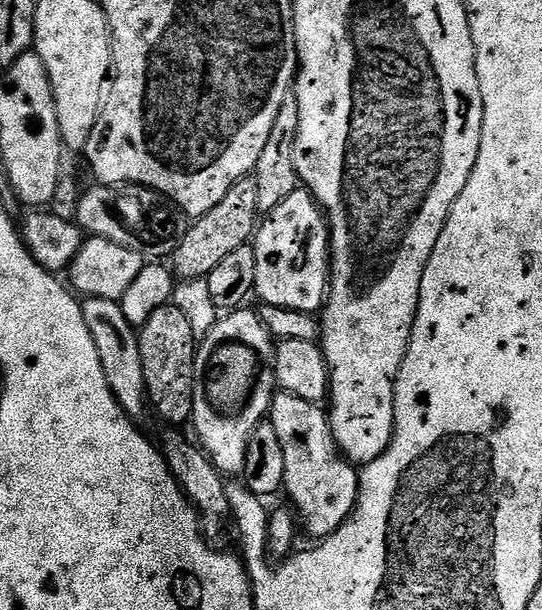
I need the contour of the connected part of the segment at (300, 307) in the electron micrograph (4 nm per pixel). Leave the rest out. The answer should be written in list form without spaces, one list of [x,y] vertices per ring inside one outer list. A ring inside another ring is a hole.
[[[299,189],[292,193],[292,197],[284,197],[284,201],[280,201],[280,205],[276,205],[276,209],[272,209],[259,222],[252,246],[256,253],[254,295],[262,298],[263,304],[311,313],[321,312],[330,290],[330,224],[309,191]]]

